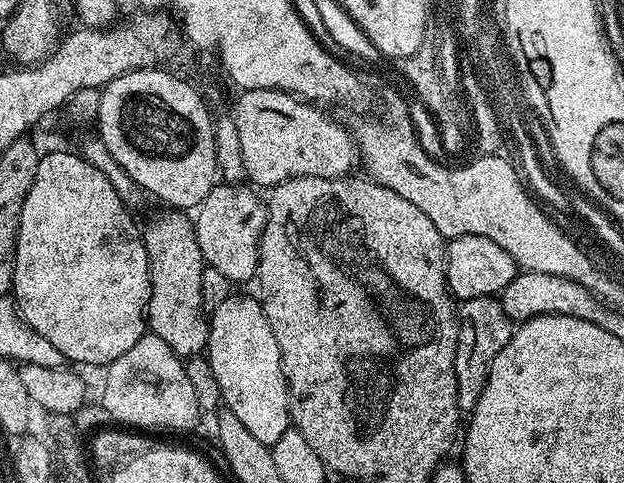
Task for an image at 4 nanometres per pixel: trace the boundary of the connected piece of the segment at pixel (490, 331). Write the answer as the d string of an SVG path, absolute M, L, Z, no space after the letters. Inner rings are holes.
M479 296L463 301L458 308L460 329L454 366L456 367L456 393L461 413L471 414L476 409L478 398L486 386L490 374L490 365L498 358L498 350L510 342L514 331L514 322L506 314L496 296Z

